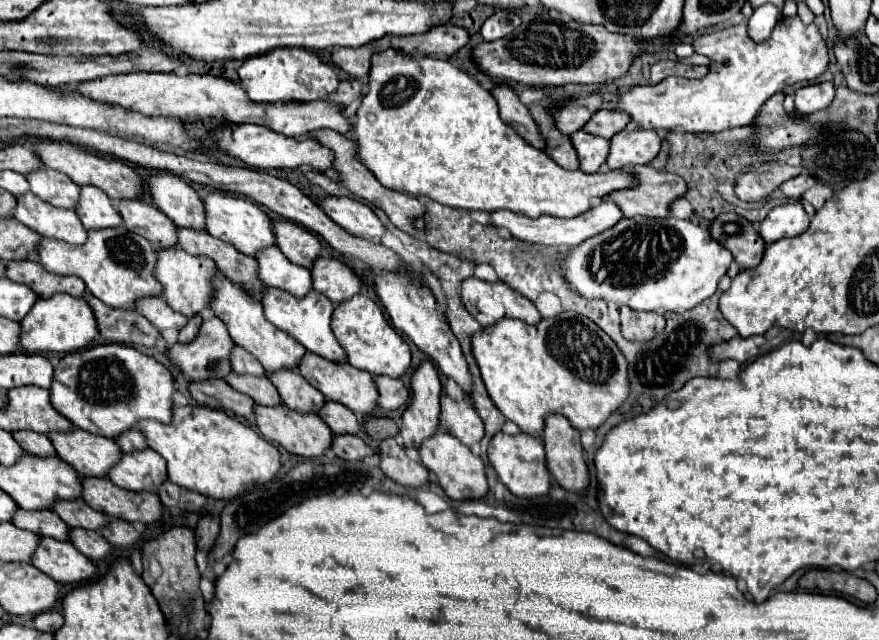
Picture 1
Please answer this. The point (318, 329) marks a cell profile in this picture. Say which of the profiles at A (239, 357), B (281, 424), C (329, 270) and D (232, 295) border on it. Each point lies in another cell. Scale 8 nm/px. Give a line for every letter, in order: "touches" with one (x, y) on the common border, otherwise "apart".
A: apart
B: apart
C: touches (325, 296)
D: touches (281, 330)

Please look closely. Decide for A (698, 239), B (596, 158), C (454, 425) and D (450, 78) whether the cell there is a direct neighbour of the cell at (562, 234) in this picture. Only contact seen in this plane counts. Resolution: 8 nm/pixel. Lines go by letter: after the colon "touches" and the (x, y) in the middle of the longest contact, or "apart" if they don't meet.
A: touches (598, 232)
B: apart
C: apart
D: touches (543, 215)

